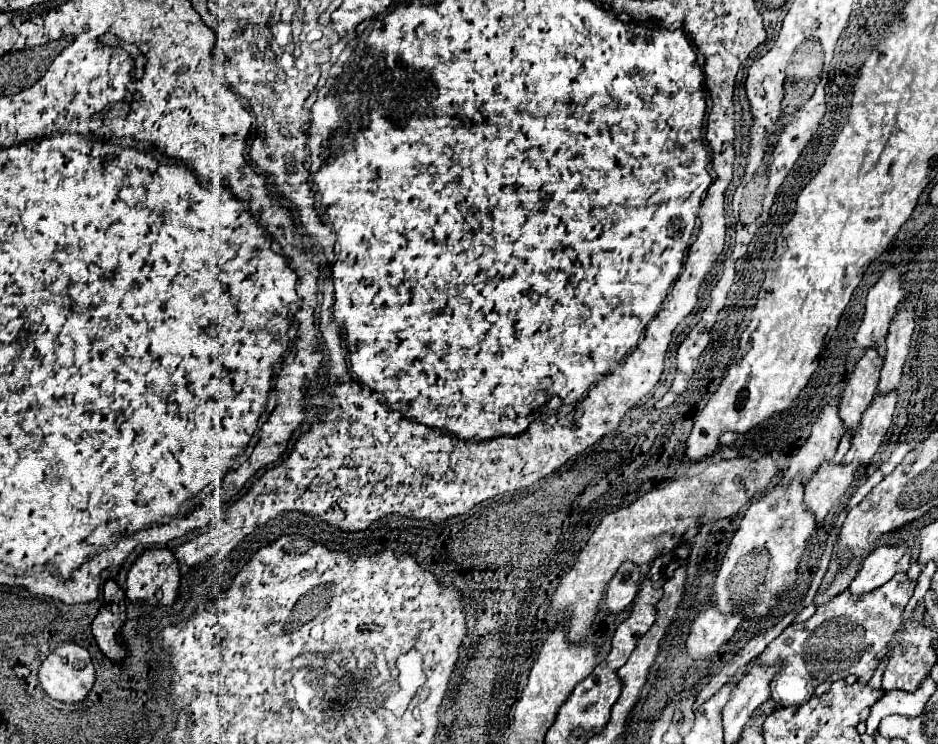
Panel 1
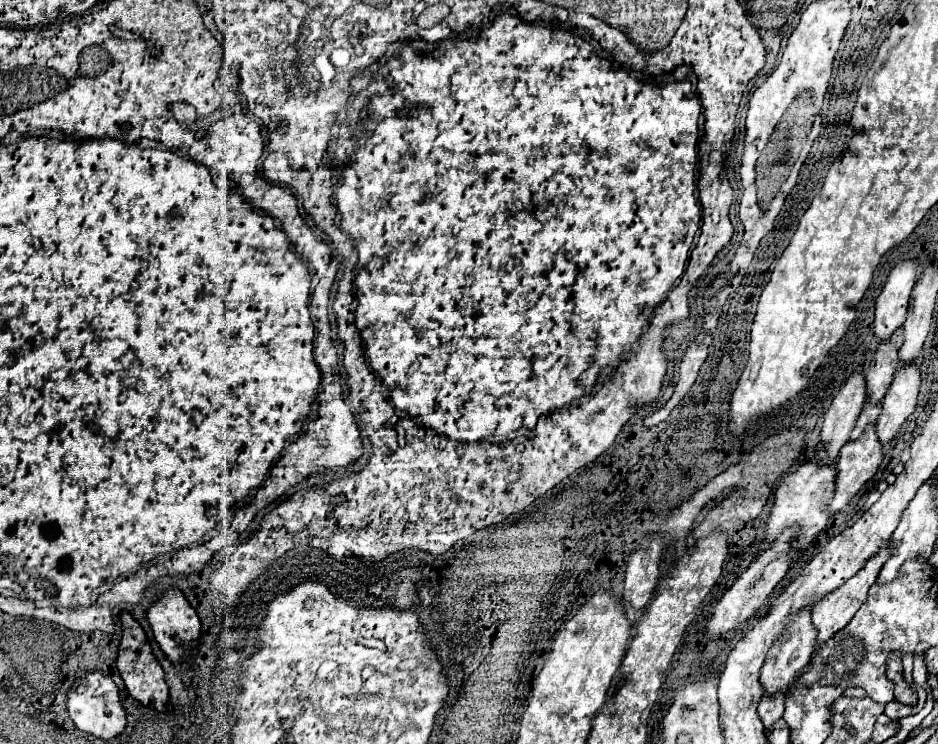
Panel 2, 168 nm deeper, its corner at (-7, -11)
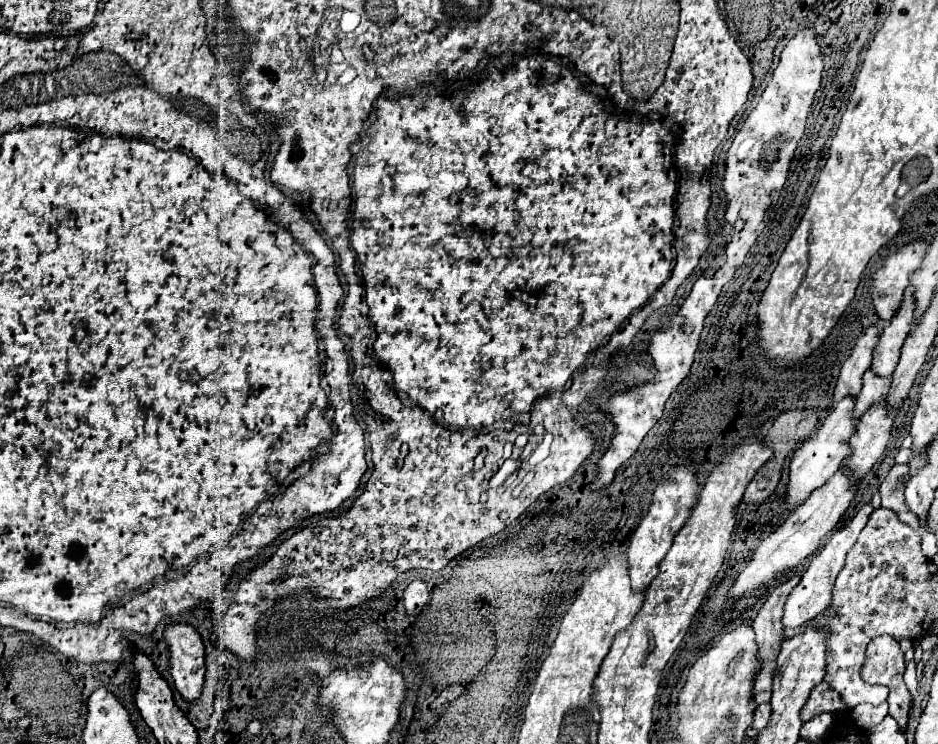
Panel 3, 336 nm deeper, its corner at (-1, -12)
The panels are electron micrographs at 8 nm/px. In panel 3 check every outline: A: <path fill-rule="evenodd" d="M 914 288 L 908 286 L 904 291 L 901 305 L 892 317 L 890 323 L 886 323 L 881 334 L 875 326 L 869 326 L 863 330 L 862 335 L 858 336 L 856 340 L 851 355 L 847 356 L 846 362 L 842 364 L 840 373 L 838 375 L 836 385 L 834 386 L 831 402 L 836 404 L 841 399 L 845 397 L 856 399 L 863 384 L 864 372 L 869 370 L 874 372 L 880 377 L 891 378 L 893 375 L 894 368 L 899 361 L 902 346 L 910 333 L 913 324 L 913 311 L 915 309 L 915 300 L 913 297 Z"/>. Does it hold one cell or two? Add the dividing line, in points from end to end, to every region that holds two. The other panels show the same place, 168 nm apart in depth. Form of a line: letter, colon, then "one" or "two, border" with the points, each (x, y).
A: two, border (879, 334), (873, 346), (869, 369)

